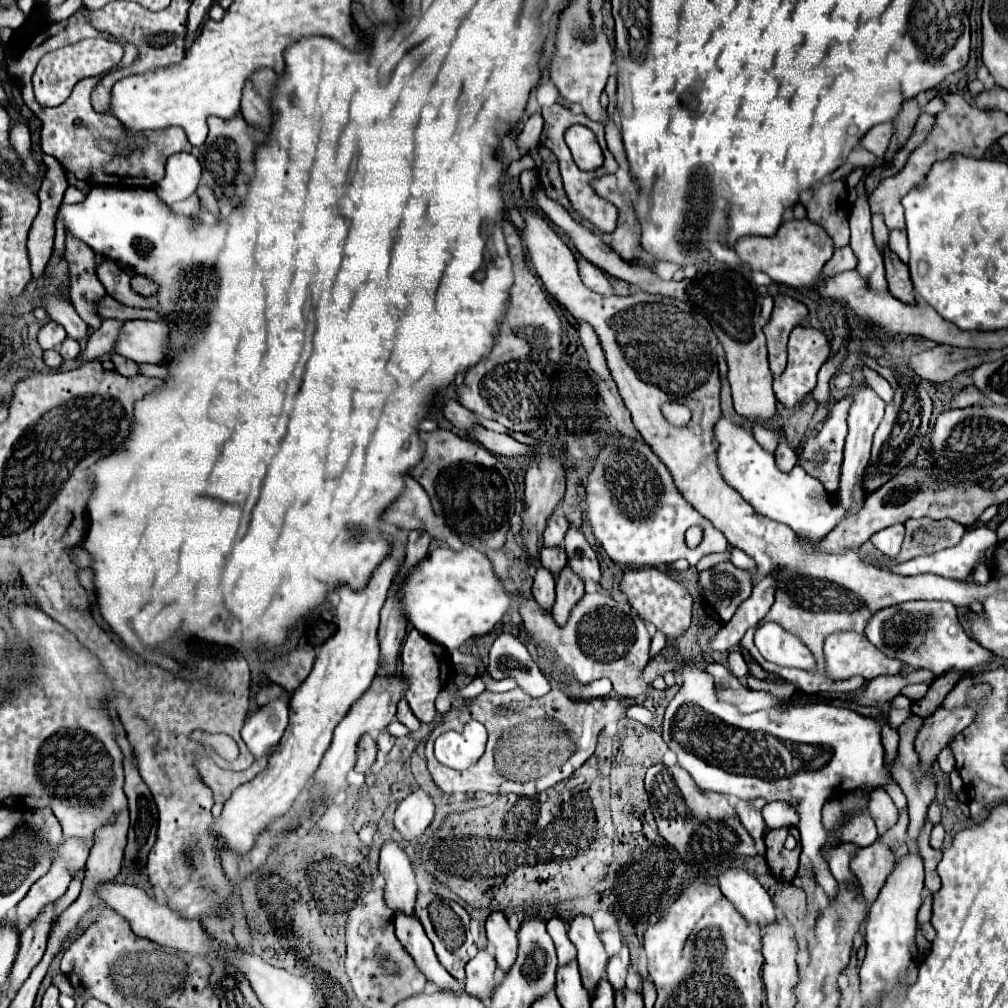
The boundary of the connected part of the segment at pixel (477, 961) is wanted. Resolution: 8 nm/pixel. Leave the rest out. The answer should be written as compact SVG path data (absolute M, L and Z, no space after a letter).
M480 949L474 959L466 963L466 993L474 997L490 997L494 989L496 961L488 949Z

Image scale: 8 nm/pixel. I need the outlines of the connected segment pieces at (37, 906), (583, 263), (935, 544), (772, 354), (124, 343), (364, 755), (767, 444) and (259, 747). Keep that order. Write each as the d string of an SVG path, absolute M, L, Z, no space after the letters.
M68 839L62 843L60 847L60 855L54 859L50 871L38 879L28 895L18 903L18 919L20 921L32 921L40 909L56 899L60 899L70 881L72 881L72 871L76 871L76 867L84 867L86 859L88 859L88 843L84 843L84 839Z
M578 257L578 269L580 269L580 277L582 277L582 281L588 289L592 289L596 293L602 293L602 295L612 293L612 287L608 283L604 271L600 271L596 265L592 265L584 257Z
M912 519L906 521L906 539L902 543L902 551L896 559L896 563L904 563L910 561L918 555L928 555L928 553L936 553L940 549L952 547L956 545L962 535L964 535L964 527L952 519Z
M788 295L774 297L774 311L770 321L764 325L764 335L768 341L768 359L772 375L780 377L786 369L786 341L790 331L808 317L808 307L794 301Z
M142 319L126 321L114 351L136 363L164 365L168 363L168 325Z
M362 735L356 757L358 759L356 759L354 771L358 771L358 773L366 773L370 769L370 765L376 761L376 741L370 735Z
M750 419L750 425L752 425L752 433L754 433L754 437L756 437L756 441L766 449L766 451L770 451L770 453L774 453L774 449L776 449L776 445L778 445L778 437L772 433L772 431L768 431L768 429L764 429L756 419Z
M290 693L270 701L246 719L242 727L242 739L254 757L264 755L268 747L282 739L288 727L288 699Z

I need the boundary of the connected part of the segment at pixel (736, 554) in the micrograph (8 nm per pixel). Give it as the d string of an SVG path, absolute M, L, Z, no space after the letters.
M730 547L730 549L728 549L728 555L730 555L730 561L732 561L737 568L748 569L748 571L752 573L755 571L755 561L750 556L746 555L744 551Z

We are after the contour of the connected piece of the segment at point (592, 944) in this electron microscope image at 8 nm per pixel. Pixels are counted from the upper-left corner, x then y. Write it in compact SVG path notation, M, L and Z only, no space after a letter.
M576 915L570 921L568 937L578 949L578 967L580 967L582 983L588 991L592 991L596 983L604 977L608 953L604 951L604 945L598 939L598 933L588 915Z

